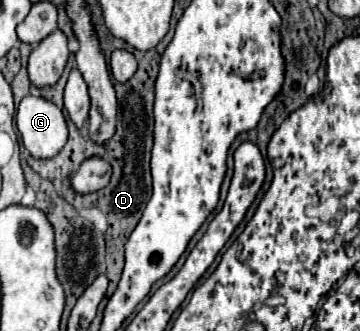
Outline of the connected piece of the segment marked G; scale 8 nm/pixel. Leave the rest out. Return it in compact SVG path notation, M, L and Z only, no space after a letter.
M26 96L16 108L16 128L24 148L38 160L56 156L66 140L68 128L62 110L40 96Z

